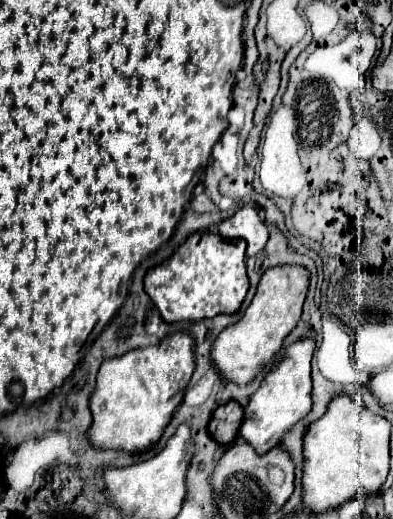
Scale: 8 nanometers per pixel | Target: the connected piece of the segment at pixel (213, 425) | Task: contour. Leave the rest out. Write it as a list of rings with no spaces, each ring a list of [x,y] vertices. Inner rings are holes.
[[[229,401],[221,407],[217,407],[209,421],[211,437],[221,445],[233,443],[237,439],[239,425],[243,423],[243,413],[245,413],[245,409],[237,401]]]

